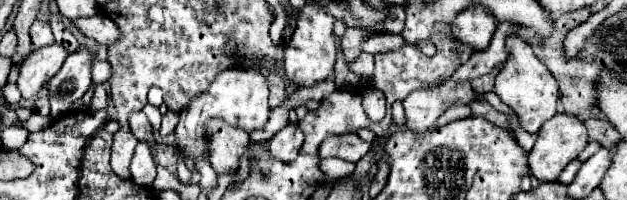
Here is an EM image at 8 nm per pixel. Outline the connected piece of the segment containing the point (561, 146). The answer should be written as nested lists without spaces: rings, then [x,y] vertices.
[[[556,114],[552,120],[548,120],[540,132],[538,132],[538,140],[534,144],[534,148],[528,154],[528,168],[530,174],[534,178],[538,178],[540,182],[556,182],[560,172],[586,148],[588,144],[588,134],[586,134],[586,126],[580,118],[576,116],[568,116],[568,114]]]

